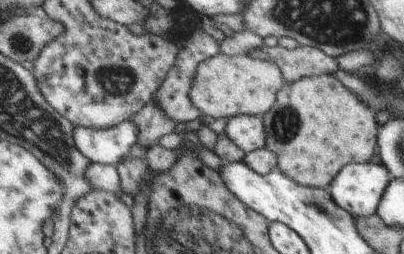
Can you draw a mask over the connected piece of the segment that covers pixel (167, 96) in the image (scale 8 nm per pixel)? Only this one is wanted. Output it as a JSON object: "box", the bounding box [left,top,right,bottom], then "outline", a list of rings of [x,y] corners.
{"box":[156,29,220,124],"outline":[[[201,29],[195,30],[191,37],[185,41],[184,46],[178,52],[177,59],[175,59],[175,66],[171,69],[170,73],[167,73],[166,82],[156,93],[157,101],[159,101],[159,105],[161,105],[161,111],[165,113],[167,119],[175,119],[177,124],[179,124],[189,123],[189,121],[195,121],[200,117],[201,111],[193,105],[193,101],[189,99],[189,93],[191,87],[193,87],[193,79],[195,79],[197,67],[205,61],[205,59],[217,53],[220,53],[219,43],[217,43],[209,33]]]}

